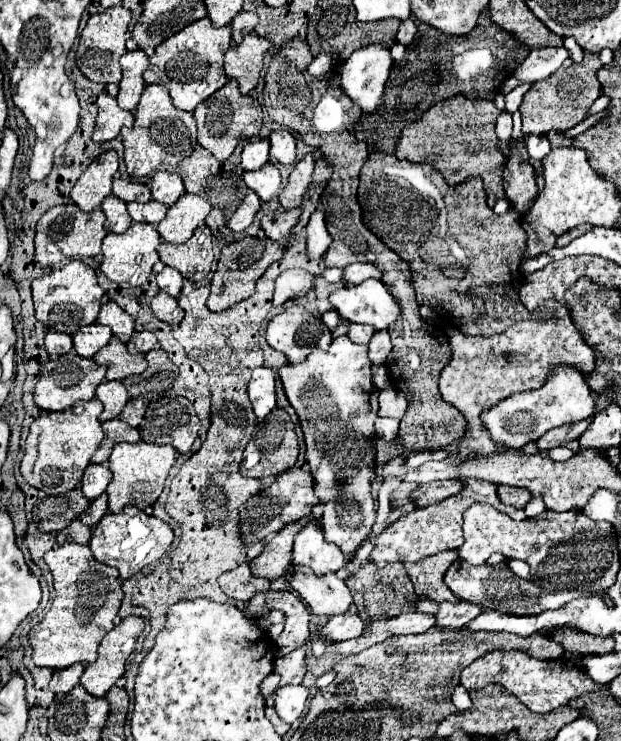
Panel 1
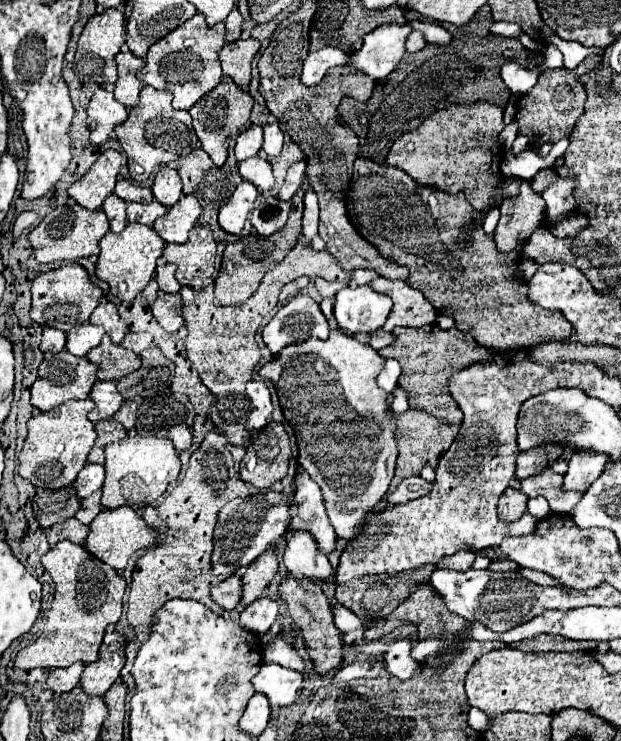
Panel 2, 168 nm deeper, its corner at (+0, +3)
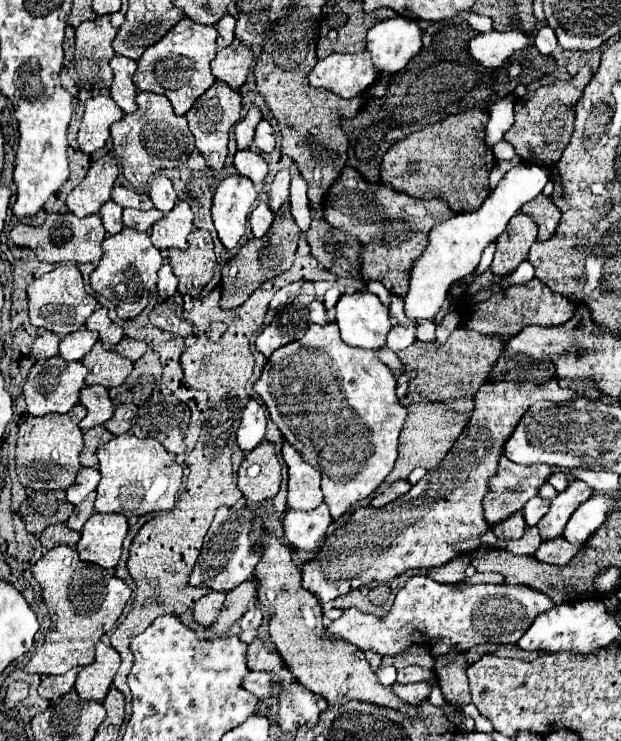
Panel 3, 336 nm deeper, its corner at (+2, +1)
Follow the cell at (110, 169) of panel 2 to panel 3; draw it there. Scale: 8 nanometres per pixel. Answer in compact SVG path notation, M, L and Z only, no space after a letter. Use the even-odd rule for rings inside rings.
M103 155L91 163L85 179L67 195L67 207L77 217L93 215L101 205L111 199L111 189L117 179L119 167L111 155Z

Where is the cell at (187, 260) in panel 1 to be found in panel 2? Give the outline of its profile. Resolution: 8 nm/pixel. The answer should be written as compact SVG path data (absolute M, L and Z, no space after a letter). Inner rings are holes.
M195 225L191 229L191 237L183 243L165 245L163 257L167 263L177 265L177 281L191 289L201 289L205 279L213 275L213 259L215 259L217 243L209 225Z

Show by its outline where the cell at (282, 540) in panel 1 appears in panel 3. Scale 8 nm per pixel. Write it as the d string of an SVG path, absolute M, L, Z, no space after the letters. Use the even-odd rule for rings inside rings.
M251 577L245 583L237 585L233 591L227 593L227 599L223 603L221 615L217 617L217 621L211 625L211 631L215 635L225 635L231 625L249 609L249 601L257 597L257 579Z

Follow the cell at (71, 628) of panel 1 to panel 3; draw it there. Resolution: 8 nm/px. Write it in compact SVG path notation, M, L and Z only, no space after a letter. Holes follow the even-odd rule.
M69 545L49 549L33 565L33 577L41 583L43 601L51 617L51 629L23 671L37 675L61 675L71 667L91 665L95 661L95 643L101 639L101 635L115 627L115 621L129 601L131 589L123 579L111 575L103 567L83 563L77 549Z

